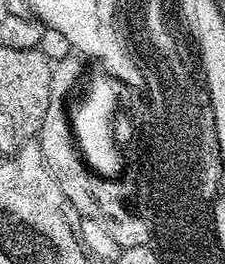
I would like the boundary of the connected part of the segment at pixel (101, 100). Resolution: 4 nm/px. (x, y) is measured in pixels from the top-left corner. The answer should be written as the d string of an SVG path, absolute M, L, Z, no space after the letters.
M93 64L88 71L88 87L80 101L71 108L71 129L74 132L75 146L83 156L90 171L104 178L119 178L126 166L122 150L114 133L118 107L118 90L121 83L110 76L101 64Z

